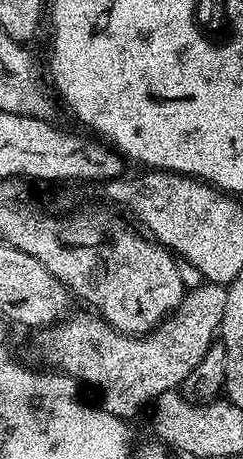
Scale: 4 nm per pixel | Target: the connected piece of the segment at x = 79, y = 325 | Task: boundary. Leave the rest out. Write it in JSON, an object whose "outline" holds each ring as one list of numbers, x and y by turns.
{"outline":[[204,282,193,291,188,290,178,309,148,335,121,334,115,327,109,326,102,316,93,313,72,314,44,328,38,334,37,345,50,368,73,376,82,384,97,387,102,392,104,410,119,418,131,419,160,395,182,386,196,369,222,328,227,301,227,287,224,284]]}

